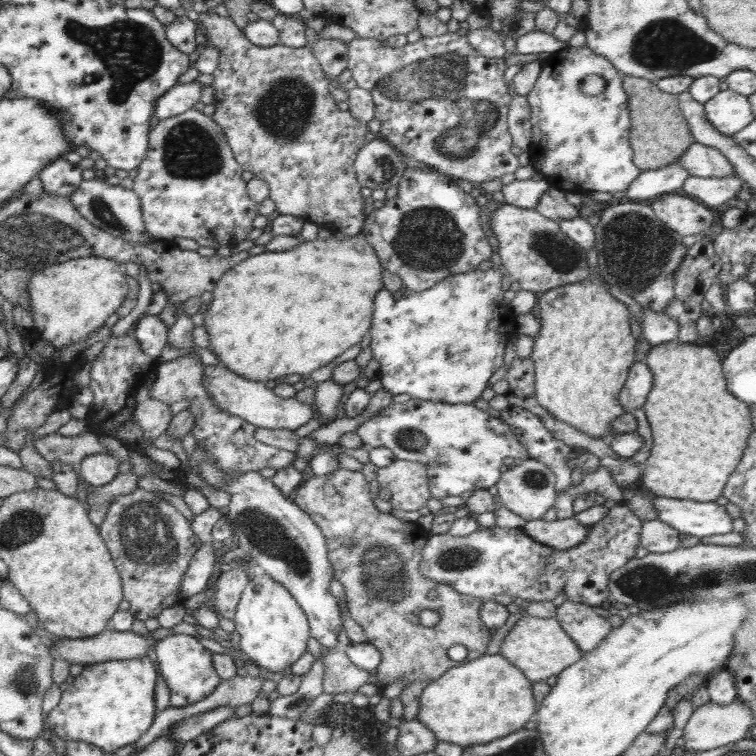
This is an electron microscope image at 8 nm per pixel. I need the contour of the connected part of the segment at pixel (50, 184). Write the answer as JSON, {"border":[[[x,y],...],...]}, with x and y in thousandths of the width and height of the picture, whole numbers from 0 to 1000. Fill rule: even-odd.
{"border":[[[83,206],[58,220],[49,234],[56,239],[61,255],[71,261],[93,261],[108,242],[108,226],[106,220],[94,217]]]}

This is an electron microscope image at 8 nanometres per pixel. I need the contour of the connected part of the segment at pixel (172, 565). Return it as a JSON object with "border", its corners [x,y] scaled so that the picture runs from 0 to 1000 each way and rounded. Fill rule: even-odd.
{"border":[[[180,644],[172,653],[159,656],[149,655],[142,679],[139,680],[139,683],[135,684],[138,689],[131,696],[131,708],[135,710],[138,720],[142,722],[142,726],[147,733],[149,745],[152,746],[152,750],[157,757],[164,783],[163,792],[168,794],[169,799],[172,799],[171,808],[175,811],[175,815],[177,815],[180,820],[192,821],[196,820],[196,817],[206,817],[206,815],[212,812],[213,807],[217,807],[217,804],[222,804],[225,800],[242,799],[243,791],[239,791],[239,788],[237,788],[238,771],[242,766],[243,758],[247,755],[249,747],[254,741],[255,733],[262,728],[262,724],[258,721],[258,714],[261,713],[261,709],[251,698],[253,689],[246,687],[246,684],[243,684],[243,681],[241,681],[241,679],[238,679],[238,676],[235,676],[233,671],[222,665],[222,663],[218,663],[217,660],[209,657],[206,652],[190,648],[185,644]]]}

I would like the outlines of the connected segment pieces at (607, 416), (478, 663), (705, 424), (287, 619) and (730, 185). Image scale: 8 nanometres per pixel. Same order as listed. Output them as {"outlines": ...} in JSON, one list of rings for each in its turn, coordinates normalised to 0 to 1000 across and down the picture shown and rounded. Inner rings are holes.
{"outlines":[[[[791,366],[788,370],[730,381],[714,388],[712,418],[714,437],[705,447],[706,458],[701,474],[708,481],[709,529],[738,556],[757,562],[772,577],[804,583],[811,571],[808,558],[827,546],[817,532],[817,522],[827,509],[832,487],[839,478],[841,447],[833,438],[833,419],[829,405],[804,386]]],[[[643,865],[624,876],[612,876],[608,881],[587,889],[582,898],[565,903],[556,922],[552,951],[575,971],[579,980],[618,988],[648,983],[656,976],[672,974],[680,966],[690,964],[696,955],[701,955],[701,951],[709,947],[710,939],[709,927],[704,922],[702,901],[667,868]]],[[[892,450],[865,456],[852,476],[862,491],[865,505],[849,541],[862,570],[862,593],[852,612],[847,640],[865,655],[888,660],[942,664],[955,656],[958,642],[976,616],[988,582],[997,571],[989,536],[963,515],[955,475],[942,458]]],[[[352,758],[329,767],[320,782],[308,820],[317,840],[317,860],[356,890],[377,890],[406,860],[409,823],[405,811],[376,778]]],[[[911,233],[901,253],[905,253],[910,262],[915,262],[937,275],[947,275],[975,261],[976,254],[983,249],[987,249],[984,242],[971,233],[963,233],[963,235]]]]}

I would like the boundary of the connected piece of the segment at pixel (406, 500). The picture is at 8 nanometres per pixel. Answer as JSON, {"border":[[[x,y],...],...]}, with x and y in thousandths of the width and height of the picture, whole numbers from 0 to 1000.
{"border":[[[522,607],[516,615],[500,618],[503,644],[516,648],[516,667],[526,675],[548,677],[570,659],[565,616],[554,611]]]}

